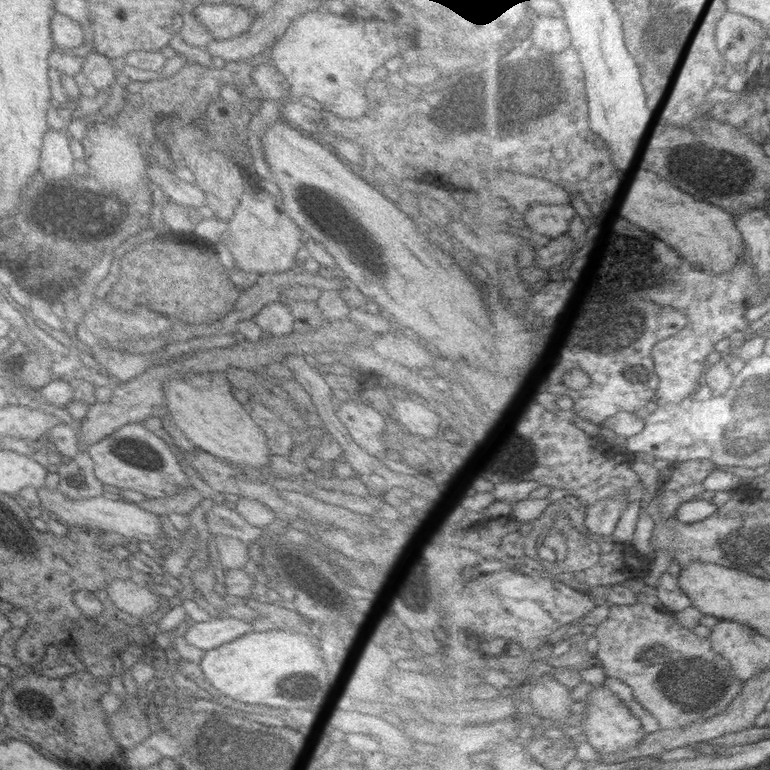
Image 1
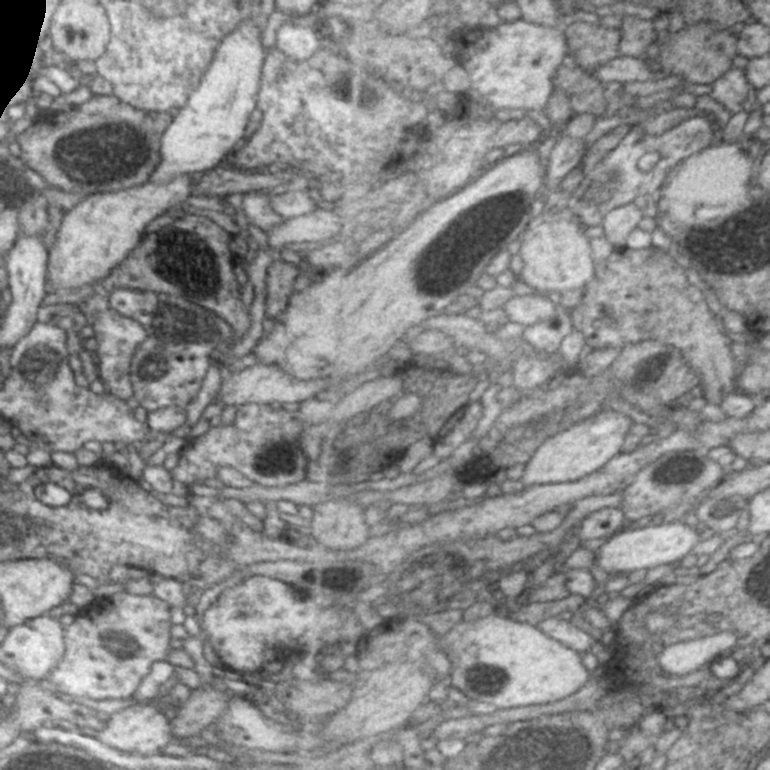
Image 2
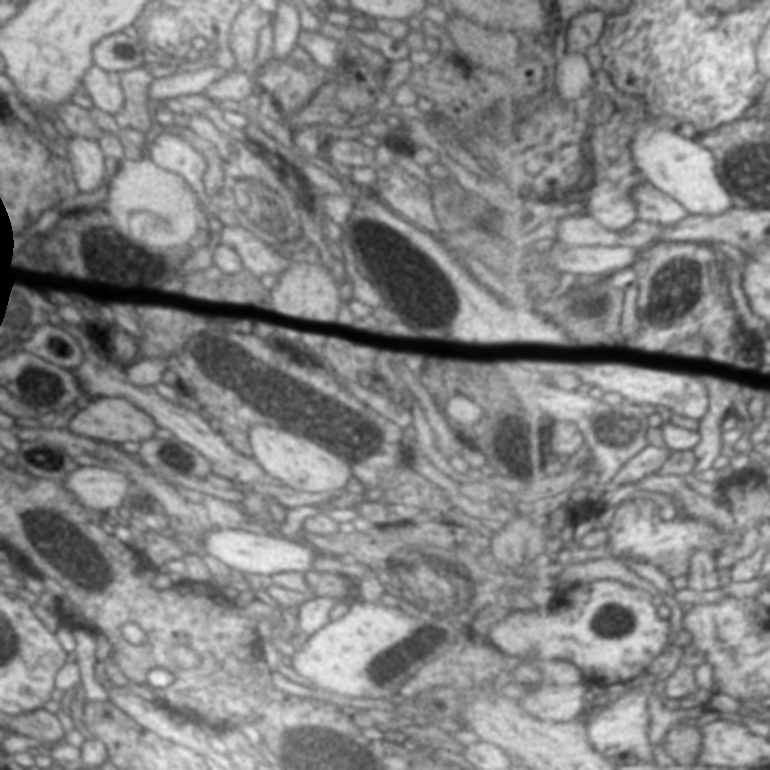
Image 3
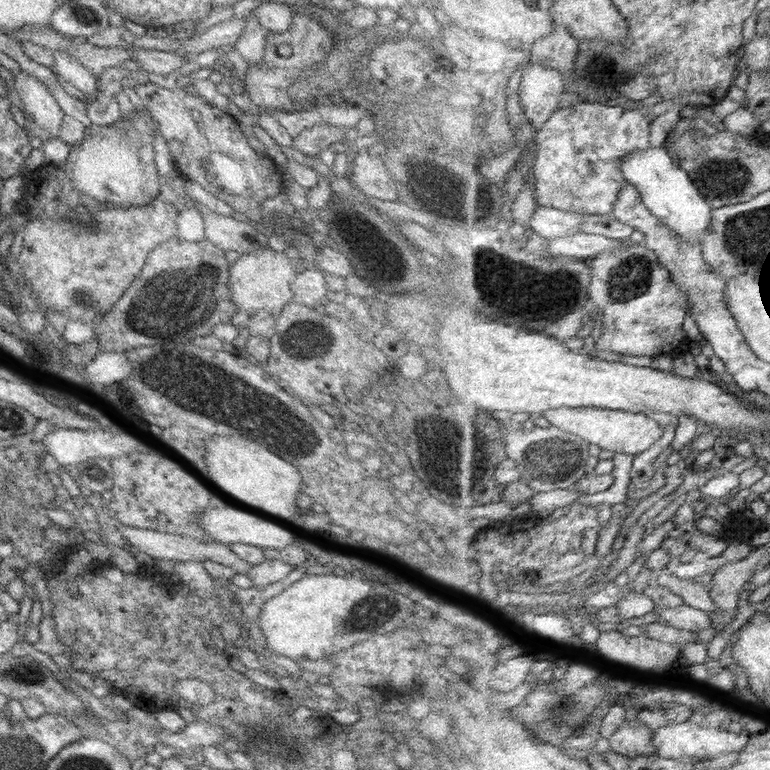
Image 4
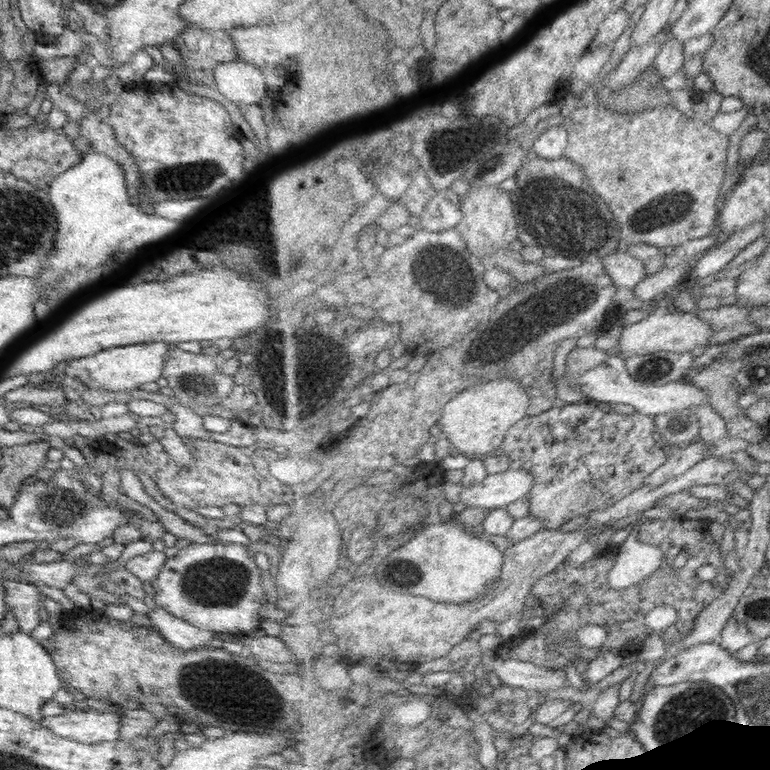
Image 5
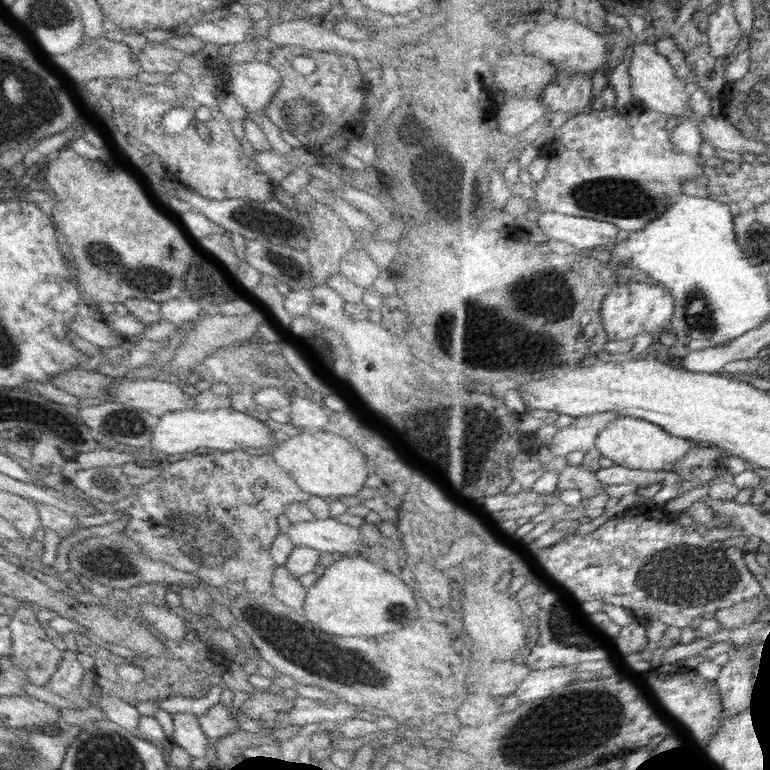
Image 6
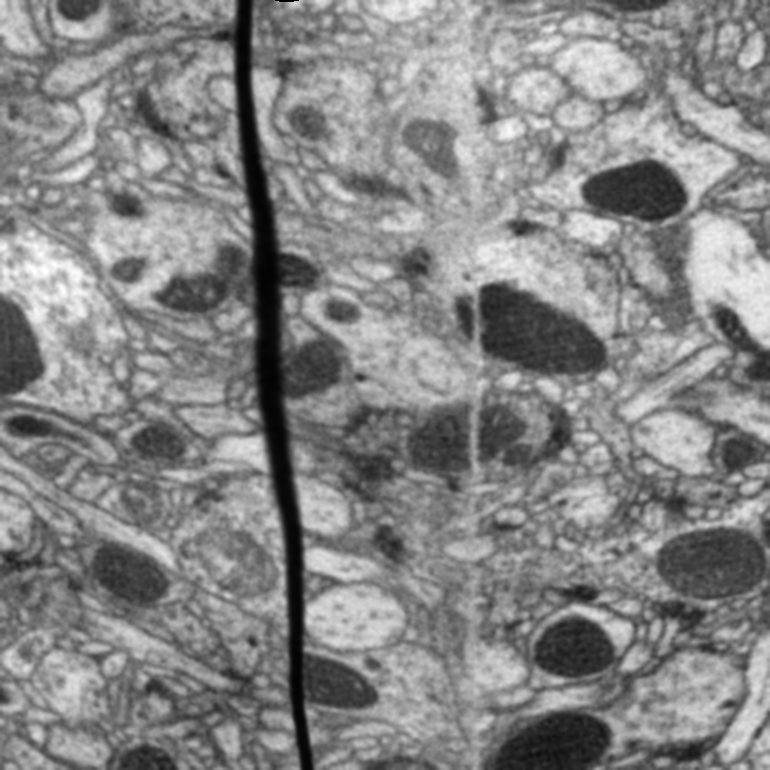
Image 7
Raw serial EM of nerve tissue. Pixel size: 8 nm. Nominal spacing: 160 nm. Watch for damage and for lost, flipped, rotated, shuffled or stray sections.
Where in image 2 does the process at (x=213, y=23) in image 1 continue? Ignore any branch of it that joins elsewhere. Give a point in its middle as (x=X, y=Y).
(x=591, y=45)

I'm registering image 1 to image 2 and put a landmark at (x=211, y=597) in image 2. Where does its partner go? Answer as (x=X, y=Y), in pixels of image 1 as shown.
(x=563, y=599)

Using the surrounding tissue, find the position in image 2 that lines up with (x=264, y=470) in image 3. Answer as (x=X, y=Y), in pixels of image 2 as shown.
(x=596, y=472)

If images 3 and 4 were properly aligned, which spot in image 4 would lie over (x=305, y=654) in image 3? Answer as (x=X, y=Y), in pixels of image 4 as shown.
(x=239, y=628)

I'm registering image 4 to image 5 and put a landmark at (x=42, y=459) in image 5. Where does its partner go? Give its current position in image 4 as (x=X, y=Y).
(x=715, y=526)

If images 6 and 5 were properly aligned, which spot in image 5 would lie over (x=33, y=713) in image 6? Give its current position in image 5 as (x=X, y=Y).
(x=755, y=656)

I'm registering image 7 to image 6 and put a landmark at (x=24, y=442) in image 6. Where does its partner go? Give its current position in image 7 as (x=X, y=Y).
(x=47, y=460)

